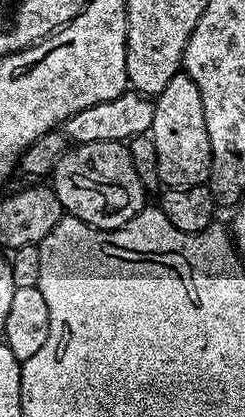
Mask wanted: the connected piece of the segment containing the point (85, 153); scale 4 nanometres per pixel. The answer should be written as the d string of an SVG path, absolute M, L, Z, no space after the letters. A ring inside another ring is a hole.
M98 141L73 146L65 151L64 156L58 161L58 165L52 170L50 186L71 218L81 219L84 223L89 223L91 227L96 227L100 231L113 231L126 225L146 206L146 200L144 200L146 188L142 185L138 173L134 173L134 161L130 161L130 153L124 143Z

